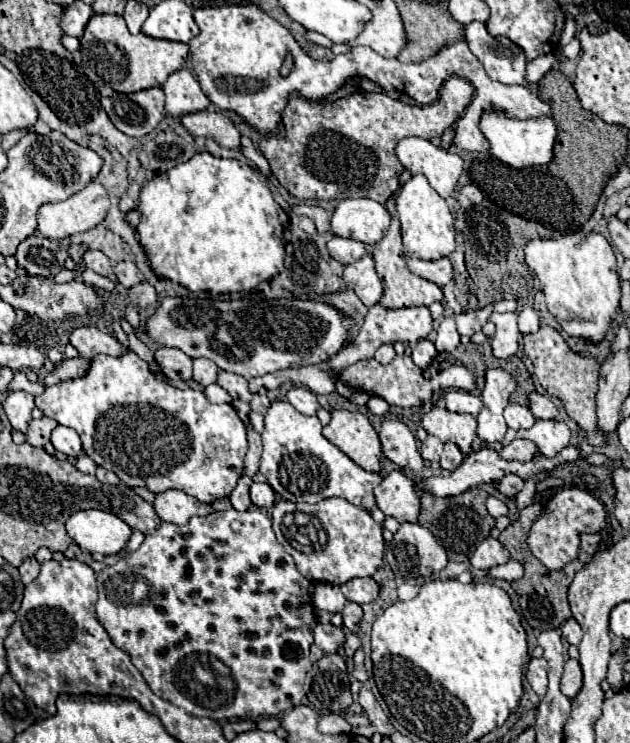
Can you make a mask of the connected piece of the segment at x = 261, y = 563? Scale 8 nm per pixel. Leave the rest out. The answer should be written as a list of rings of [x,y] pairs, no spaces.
[[[253,507],[245,513],[229,509],[221,513],[211,513],[207,517],[191,517],[187,525],[161,523],[161,527],[155,533],[143,539],[137,551],[133,551],[129,557],[123,557],[119,563],[105,567],[97,575],[97,589],[97,619],[109,633],[111,641],[131,655],[133,665],[141,671],[143,679],[149,683],[155,695],[171,701],[177,707],[187,709],[187,713],[195,717],[209,717],[215,721],[233,717],[257,721],[261,717],[279,715],[303,701],[303,681],[305,675],[311,671],[309,647],[313,643],[313,629],[317,625],[315,607],[311,601],[311,583],[295,569],[295,561],[291,561],[291,555],[283,553],[283,547],[277,543],[275,533],[271,529],[271,517],[261,509]]]

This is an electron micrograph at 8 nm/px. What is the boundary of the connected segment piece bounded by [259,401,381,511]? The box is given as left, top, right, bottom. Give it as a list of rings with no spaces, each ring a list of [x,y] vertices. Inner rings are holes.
[[[275,401],[265,415],[261,473],[267,477],[275,493],[287,501],[317,503],[327,497],[343,497],[349,503],[363,507],[365,511],[375,509],[373,489],[379,485],[381,475],[369,473],[353,463],[343,451],[321,435],[321,421],[313,415],[301,415],[291,403]]]

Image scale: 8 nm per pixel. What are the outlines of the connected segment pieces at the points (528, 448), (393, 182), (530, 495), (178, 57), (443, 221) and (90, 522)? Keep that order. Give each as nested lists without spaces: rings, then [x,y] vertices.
[[[515,439],[498,452],[505,460],[529,461],[537,453],[537,445],[529,439]]]
[[[449,77],[443,85],[443,93],[429,105],[407,105],[399,99],[391,99],[385,93],[355,93],[333,103],[307,101],[301,97],[289,99],[283,111],[285,135],[269,135],[261,139],[261,153],[267,157],[275,179],[297,199],[347,199],[367,197],[385,203],[399,189],[399,175],[403,165],[395,155],[395,147],[405,137],[433,139],[451,127],[457,117],[467,109],[473,97],[473,85],[461,77]]]
[[[546,472],[539,473],[525,480],[523,489],[517,494],[515,501],[516,507],[523,509],[534,503],[536,495],[536,483],[546,478]]]
[[[93,15],[81,37],[81,59],[87,77],[93,83],[109,85],[119,93],[135,93],[161,87],[171,73],[183,69],[187,55],[189,47],[185,43],[153,39],[143,33],[131,35],[121,15]]]
[[[413,175],[397,193],[397,215],[401,221],[403,247],[407,255],[425,261],[435,261],[447,257],[455,251],[455,229],[453,215],[445,199],[429,185],[425,175]]]
[[[99,509],[73,513],[67,519],[65,527],[69,537],[81,549],[89,553],[103,553],[103,555],[115,555],[123,551],[133,533],[123,519]]]

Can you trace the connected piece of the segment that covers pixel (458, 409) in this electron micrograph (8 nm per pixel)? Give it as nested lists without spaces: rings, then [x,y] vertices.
[[[451,389],[451,391],[447,391],[445,403],[447,403],[447,409],[451,413],[469,413],[473,417],[477,417],[479,411],[481,411],[481,407],[483,407],[483,403],[481,403],[479,397],[475,397],[469,391],[463,391],[463,389]]]

